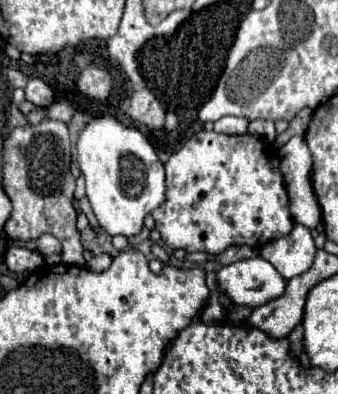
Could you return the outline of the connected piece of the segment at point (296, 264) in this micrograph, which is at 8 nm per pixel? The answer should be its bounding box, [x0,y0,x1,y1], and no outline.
[261,224,317,280]

